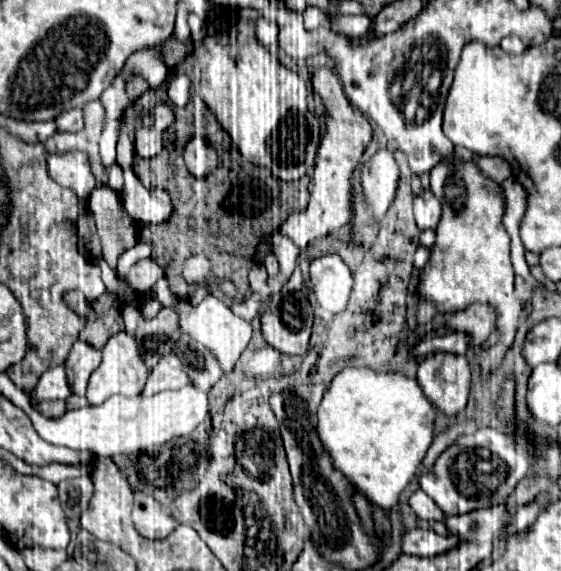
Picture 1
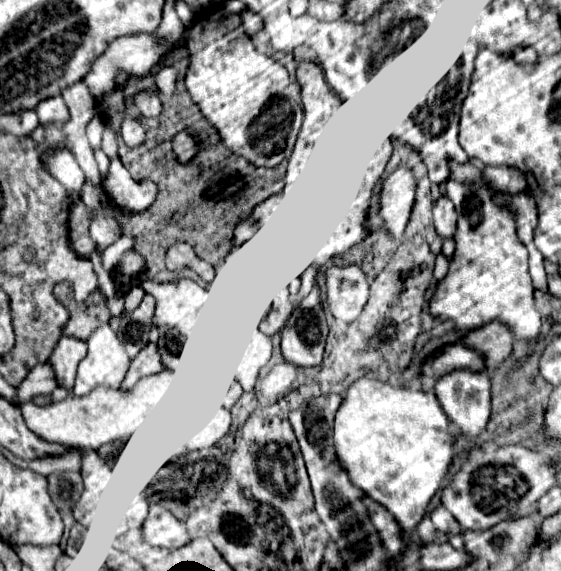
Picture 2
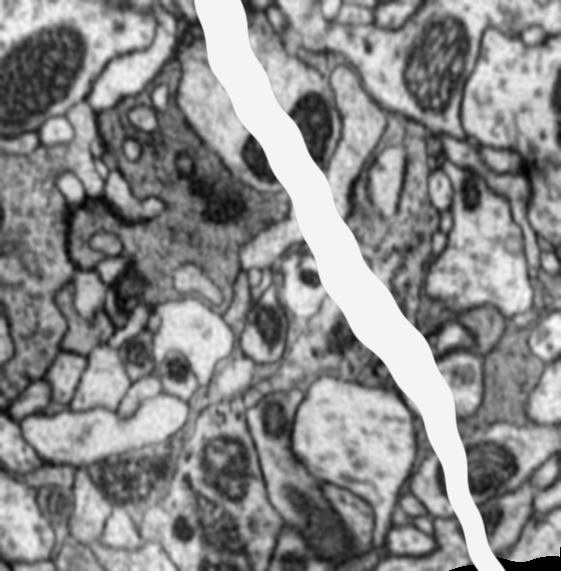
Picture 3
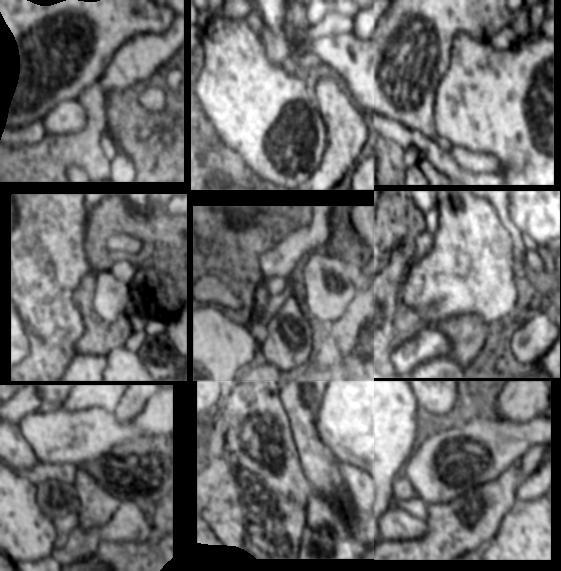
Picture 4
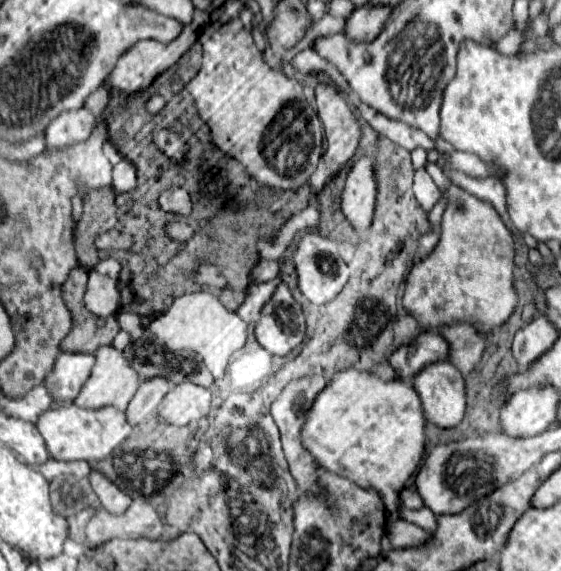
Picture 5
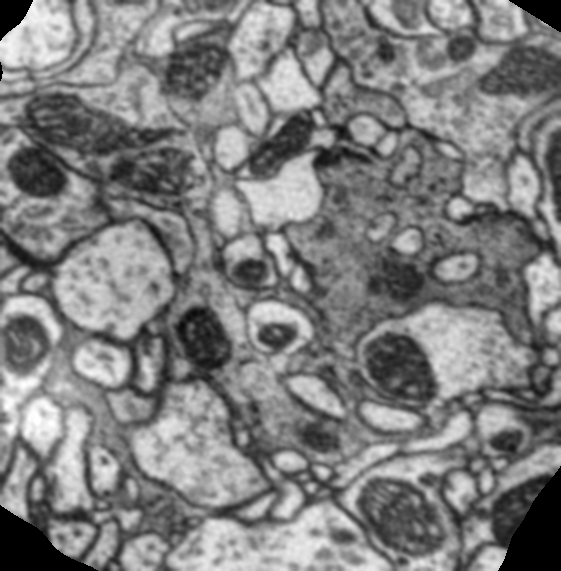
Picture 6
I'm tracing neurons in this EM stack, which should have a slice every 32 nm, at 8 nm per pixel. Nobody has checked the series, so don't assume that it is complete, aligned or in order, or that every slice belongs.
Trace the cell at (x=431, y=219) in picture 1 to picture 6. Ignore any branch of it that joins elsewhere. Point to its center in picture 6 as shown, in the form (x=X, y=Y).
(x=289, y=462)

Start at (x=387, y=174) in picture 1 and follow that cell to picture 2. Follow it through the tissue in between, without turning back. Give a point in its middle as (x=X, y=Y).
(x=397, y=197)

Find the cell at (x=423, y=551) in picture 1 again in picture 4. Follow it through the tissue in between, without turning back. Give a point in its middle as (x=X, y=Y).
(x=394, y=524)

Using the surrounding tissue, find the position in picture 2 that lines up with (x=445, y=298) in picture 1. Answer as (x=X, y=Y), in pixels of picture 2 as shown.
(x=464, y=312)

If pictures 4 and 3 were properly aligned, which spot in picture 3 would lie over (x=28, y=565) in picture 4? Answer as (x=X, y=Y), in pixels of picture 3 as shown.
(x=27, y=569)

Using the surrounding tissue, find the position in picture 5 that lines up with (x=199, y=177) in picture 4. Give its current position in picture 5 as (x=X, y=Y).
(x=196, y=177)

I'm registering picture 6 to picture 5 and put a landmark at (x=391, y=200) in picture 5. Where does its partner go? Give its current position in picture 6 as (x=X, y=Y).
(x=295, y=425)

